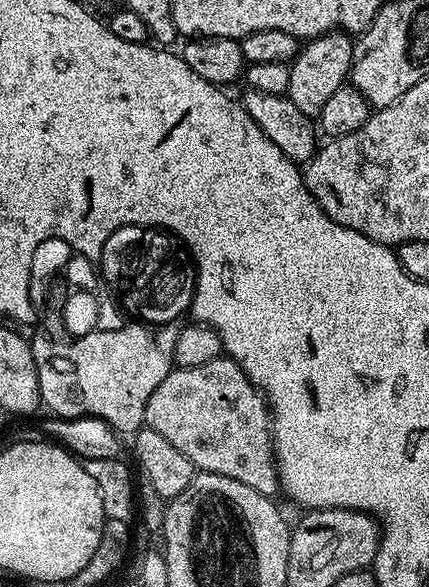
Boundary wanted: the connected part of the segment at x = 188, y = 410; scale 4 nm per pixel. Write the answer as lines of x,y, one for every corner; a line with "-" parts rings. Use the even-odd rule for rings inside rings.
227,355
218,356
210,363
202,363
202,367
173,367
166,379
158,383
154,395
150,395
150,403
146,403
144,425
158,431
162,439
174,443
174,447
178,447
178,451
182,451
182,455
186,455
186,459
190,459
190,463
201,473
238,479
238,483
246,483
246,487
254,487
254,491
271,498
281,492
280,474
276,471
272,447
270,406
246,371
242,371
238,362

